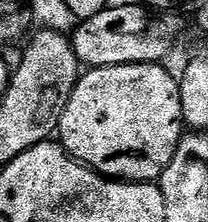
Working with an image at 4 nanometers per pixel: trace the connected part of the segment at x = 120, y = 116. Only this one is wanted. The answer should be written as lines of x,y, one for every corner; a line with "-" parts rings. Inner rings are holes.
160,64
98,66
81,73
58,131
64,150
83,166
125,182
155,183
185,133
180,83

